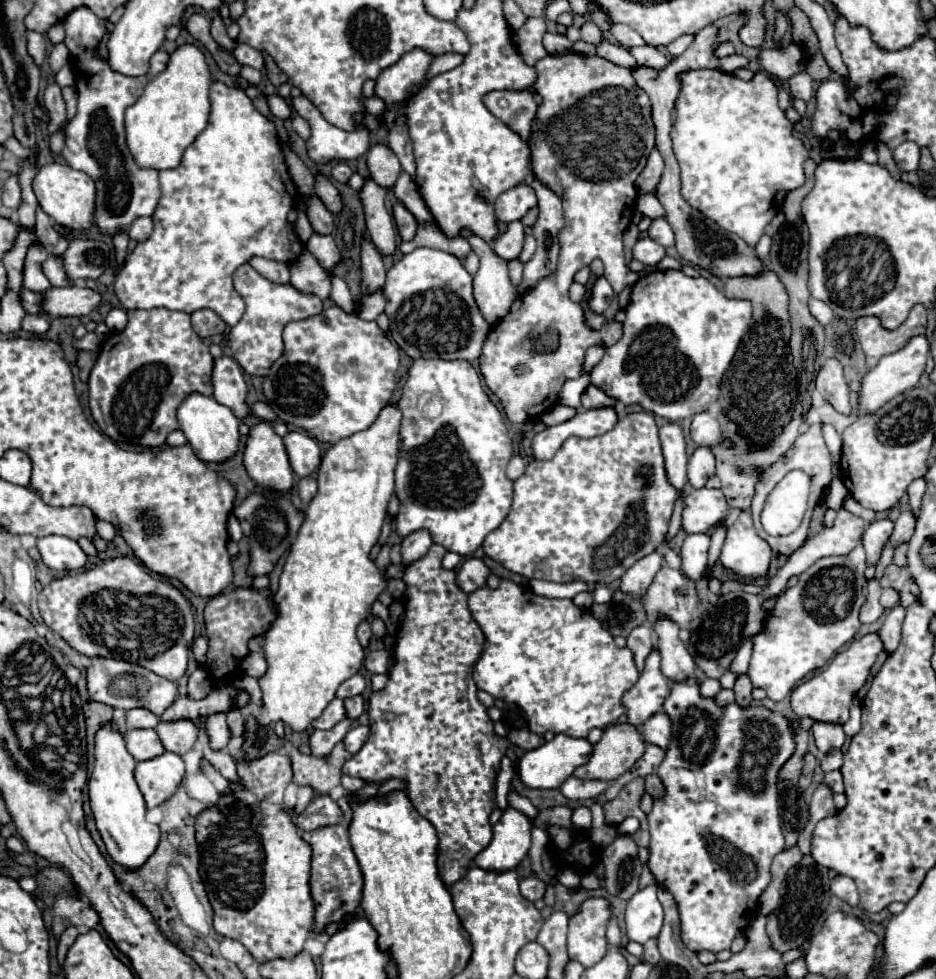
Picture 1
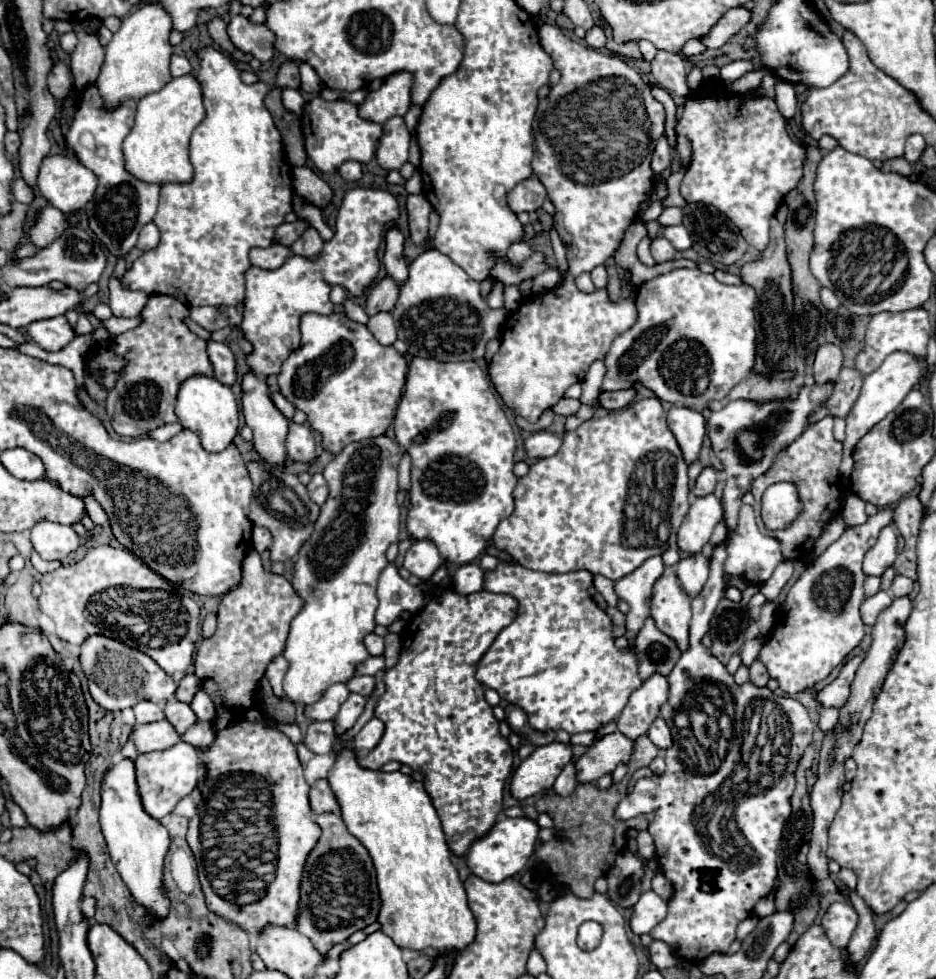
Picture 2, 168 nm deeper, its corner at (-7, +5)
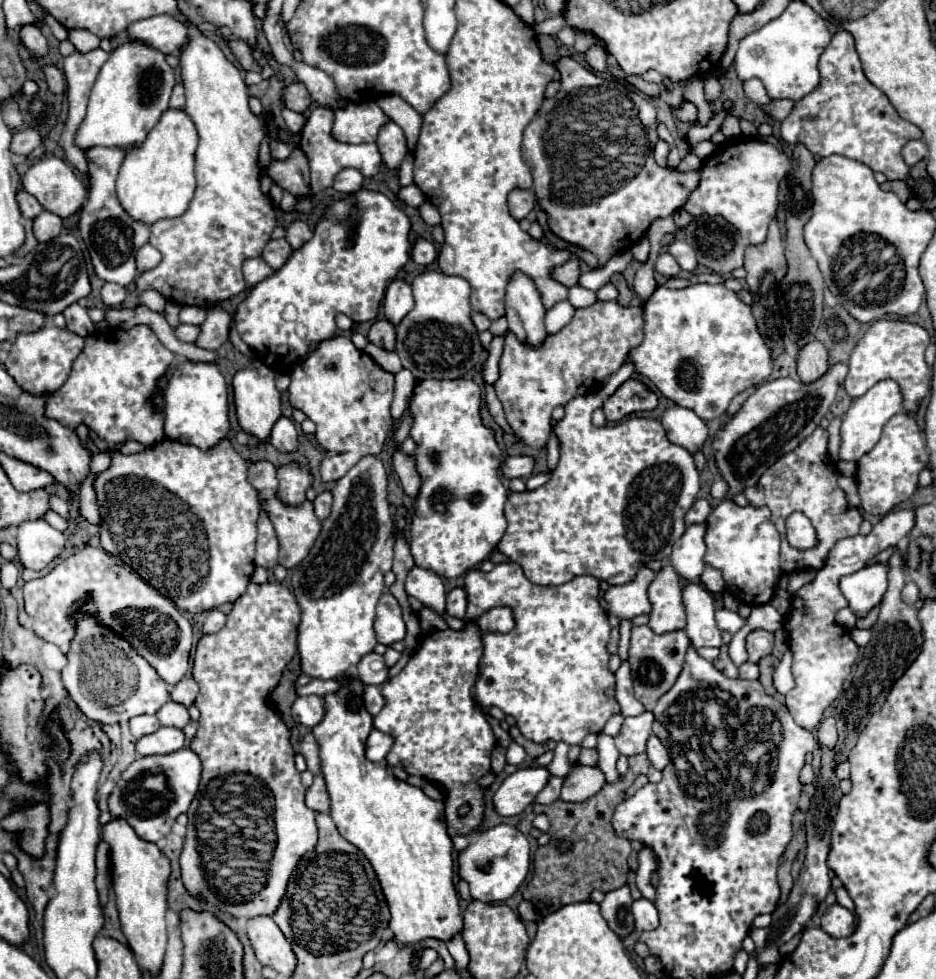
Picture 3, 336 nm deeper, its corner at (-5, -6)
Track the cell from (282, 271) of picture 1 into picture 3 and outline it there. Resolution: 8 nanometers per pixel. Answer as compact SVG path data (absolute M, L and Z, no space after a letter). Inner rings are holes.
M262 257L246 259L242 271L244 271L244 279L246 279L248 285L256 285L256 283L268 279L270 275L274 275L274 269Z

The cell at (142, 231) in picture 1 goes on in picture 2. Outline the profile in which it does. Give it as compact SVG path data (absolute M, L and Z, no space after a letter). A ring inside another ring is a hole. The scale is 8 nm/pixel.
M146 224L140 232L140 238L138 238L138 250L152 250L158 246L158 240L160 240L160 232L156 228L156 224Z

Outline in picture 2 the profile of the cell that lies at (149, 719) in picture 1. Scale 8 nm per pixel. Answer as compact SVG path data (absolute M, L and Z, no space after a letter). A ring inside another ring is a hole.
M140 702L134 706L134 714L136 714L136 724L150 724L150 722L156 722L156 720L162 720L164 718L164 712L162 712L162 706L160 704L154 704L154 702Z

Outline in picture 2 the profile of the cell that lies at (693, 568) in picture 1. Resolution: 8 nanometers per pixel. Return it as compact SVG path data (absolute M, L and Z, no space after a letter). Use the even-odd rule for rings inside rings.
M692 554L676 564L676 574L690 598L698 596L708 580L708 562L702 554Z

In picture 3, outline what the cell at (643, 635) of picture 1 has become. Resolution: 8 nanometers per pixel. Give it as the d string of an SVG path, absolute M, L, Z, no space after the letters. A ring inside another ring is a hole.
M648 625L632 627L628 661L634 679L634 695L646 709L650 709L660 699L660 695L664 695L672 687L672 683L680 675L688 645L690 639L686 637L684 631L674 631L672 635L656 635Z

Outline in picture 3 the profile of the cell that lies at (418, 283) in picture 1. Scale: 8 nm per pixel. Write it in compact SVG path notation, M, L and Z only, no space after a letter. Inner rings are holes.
M424 271L412 281L414 309L396 327L396 353L416 379L458 379L480 361L484 347L472 323L470 285L462 277Z

